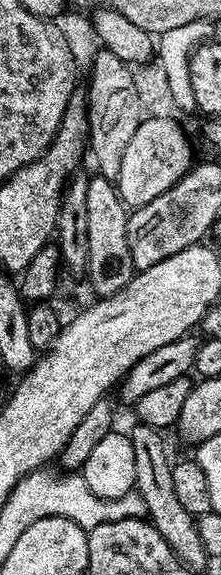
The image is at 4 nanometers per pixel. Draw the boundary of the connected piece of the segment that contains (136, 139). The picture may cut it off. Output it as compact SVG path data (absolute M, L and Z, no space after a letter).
M148 115L141 126L137 126L137 134L133 134L125 158L121 158L121 174L117 181L119 196L128 209L140 208L165 194L165 190L172 188L192 167L191 144L182 126L167 116Z

